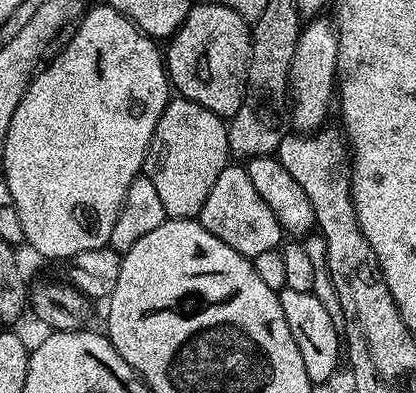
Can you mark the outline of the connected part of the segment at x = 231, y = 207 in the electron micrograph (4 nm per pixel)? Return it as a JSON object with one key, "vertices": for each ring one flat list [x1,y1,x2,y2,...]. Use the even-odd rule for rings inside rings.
{"vertices":[[229,164,223,169,221,176,217,176,217,184,209,188,209,196,197,220,205,229,213,232,217,240,229,244,229,248,252,260,261,256,261,252,276,249,285,238,283,225,277,220,277,216,273,216,269,204,261,200,257,188,253,188,253,180,249,180,242,165]]}

